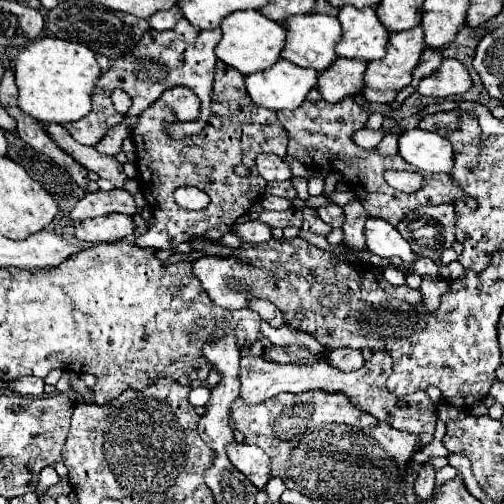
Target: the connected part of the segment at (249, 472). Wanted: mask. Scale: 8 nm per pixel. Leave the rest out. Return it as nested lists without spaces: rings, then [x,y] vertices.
[[[232,443],[228,445],[228,459],[232,465],[242,471],[258,489],[264,489],[270,479],[270,459],[260,451],[260,447],[248,443]]]

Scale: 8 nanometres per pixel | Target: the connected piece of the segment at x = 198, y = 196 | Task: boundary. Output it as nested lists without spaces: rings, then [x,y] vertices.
[[[192,186],[178,187],[178,189],[174,191],[174,199],[176,199],[176,203],[178,203],[182,209],[195,211],[202,210],[204,205],[210,203],[210,199],[208,199],[206,193],[198,191],[198,187]]]

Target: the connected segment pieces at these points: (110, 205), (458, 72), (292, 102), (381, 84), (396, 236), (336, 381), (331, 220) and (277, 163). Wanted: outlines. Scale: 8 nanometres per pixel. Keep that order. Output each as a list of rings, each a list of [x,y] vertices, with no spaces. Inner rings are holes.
[[[112,189],[112,191],[96,191],[88,193],[84,199],[80,199],[70,213],[70,221],[84,221],[100,215],[110,215],[110,213],[126,213],[126,215],[136,215],[138,207],[136,201],[130,193],[124,189]]]
[[[444,59],[440,69],[424,77],[418,85],[418,91],[426,97],[454,97],[462,95],[472,87],[472,79],[466,67],[456,59]]]
[[[280,59],[272,69],[252,73],[246,77],[246,89],[250,99],[274,111],[296,109],[306,99],[308,91],[318,83],[318,73],[312,69],[296,67]]]
[[[412,27],[408,31],[400,31],[400,33],[392,33],[390,35],[390,45],[388,45],[388,55],[384,59],[378,61],[370,61],[366,75],[364,75],[364,91],[362,95],[366,97],[366,101],[370,103],[392,103],[396,99],[396,95],[410,85],[412,81],[412,71],[414,67],[420,63],[420,57],[424,53],[424,31],[422,27]]]
[[[370,217],[366,221],[366,245],[382,259],[400,257],[404,265],[414,265],[416,261],[410,243],[384,219]]]
[[[372,351],[370,361],[366,361],[364,367],[360,367],[354,373],[344,373],[336,367],[324,365],[324,361],[316,361],[316,363],[308,363],[308,365],[280,365],[280,363],[266,361],[262,357],[246,355],[240,361],[240,383],[242,383],[240,397],[246,403],[254,405],[254,403],[262,403],[262,401],[266,401],[266,399],[270,399],[278,393],[304,393],[304,391],[310,391],[310,389],[340,391],[340,393],[346,393],[348,397],[352,397],[352,401],[358,407],[372,413],[380,421],[386,421],[400,431],[420,435],[422,445],[430,443],[432,437],[434,437],[436,421],[438,421],[436,405],[430,401],[426,391],[412,393],[404,399],[400,399],[398,395],[392,395],[386,387],[386,379],[388,379],[390,373],[392,373],[392,357],[388,355],[388,351]]]
[[[328,205],[328,207],[318,207],[318,215],[324,223],[328,223],[332,229],[342,227],[344,223],[344,211],[338,205]]]
[[[260,153],[256,157],[256,169],[268,183],[272,183],[272,181],[286,181],[286,179],[292,177],[290,167],[274,153]]]

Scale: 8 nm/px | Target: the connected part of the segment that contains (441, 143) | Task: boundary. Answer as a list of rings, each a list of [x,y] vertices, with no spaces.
[[[404,131],[398,141],[398,153],[406,163],[418,167],[420,171],[450,173],[454,167],[452,145],[448,143],[448,139],[430,131]]]

